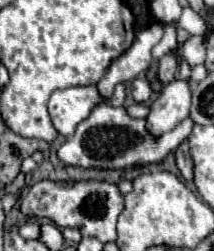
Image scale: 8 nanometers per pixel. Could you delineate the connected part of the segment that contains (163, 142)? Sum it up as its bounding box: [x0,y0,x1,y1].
[57,102,193,170]

